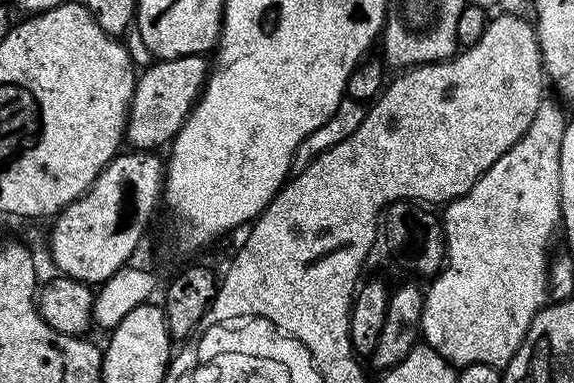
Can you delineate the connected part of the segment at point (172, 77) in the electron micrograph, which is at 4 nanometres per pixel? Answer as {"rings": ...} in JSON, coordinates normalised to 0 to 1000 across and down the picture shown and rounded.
{"rings":[[[324,144],[287,159],[272,154],[246,178],[223,282],[221,376],[239,392],[279,394],[284,379],[287,386],[298,373],[340,279],[355,214],[362,209],[364,178],[364,151],[355,144]]]}

